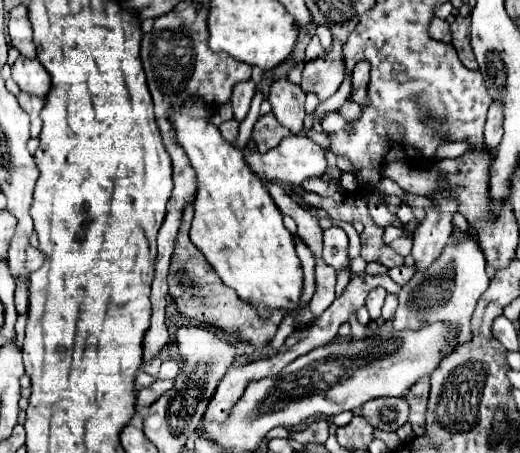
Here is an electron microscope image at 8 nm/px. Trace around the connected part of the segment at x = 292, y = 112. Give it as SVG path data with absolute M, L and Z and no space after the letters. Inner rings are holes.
M276 81L270 87L268 101L272 103L272 113L276 119L288 127L292 133L300 133L304 123L304 91L290 81Z

